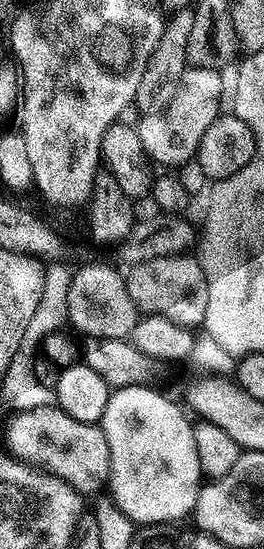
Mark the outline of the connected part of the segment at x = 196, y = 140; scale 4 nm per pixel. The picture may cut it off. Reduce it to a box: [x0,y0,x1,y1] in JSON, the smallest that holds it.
[136,67,227,170]

